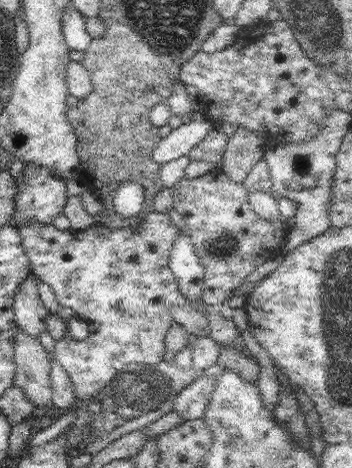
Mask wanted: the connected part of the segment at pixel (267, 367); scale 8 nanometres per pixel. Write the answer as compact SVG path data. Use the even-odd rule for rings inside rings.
M249 326L241 330L241 336L244 344L248 346L247 350L258 360L260 365L260 373L258 375L260 395L262 395L266 408L273 411L275 405L280 401L279 392L281 389L280 383L277 381L273 360L266 352L266 349L256 340L256 335L254 335L253 330Z

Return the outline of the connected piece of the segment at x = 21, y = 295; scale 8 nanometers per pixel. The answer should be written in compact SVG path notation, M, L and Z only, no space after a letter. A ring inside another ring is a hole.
M28 273L20 289L16 291L13 304L17 326L32 337L38 337L41 331L47 330L47 310L38 295L36 278L34 273Z

